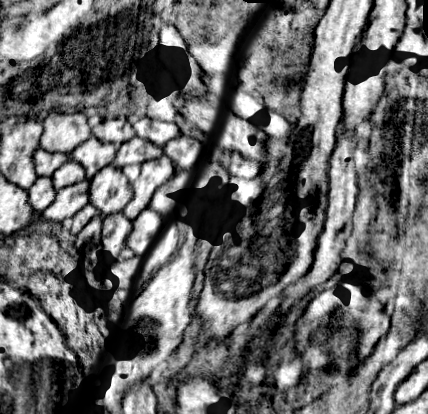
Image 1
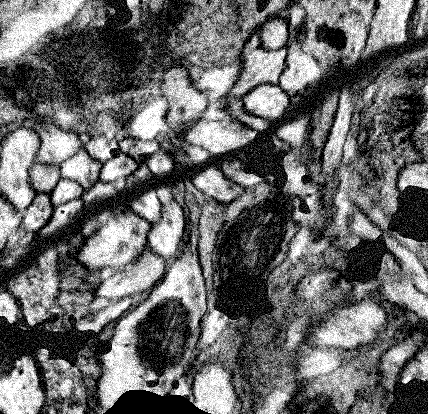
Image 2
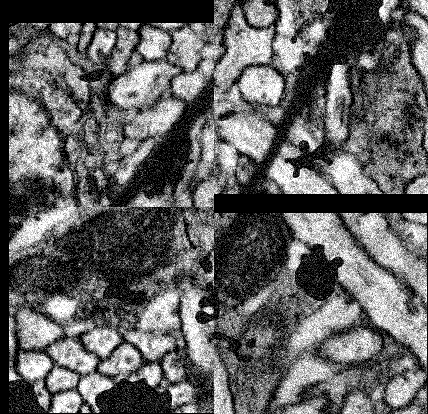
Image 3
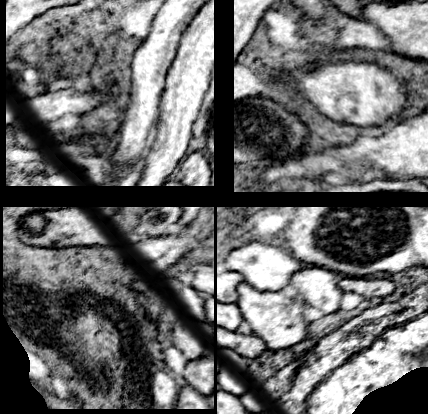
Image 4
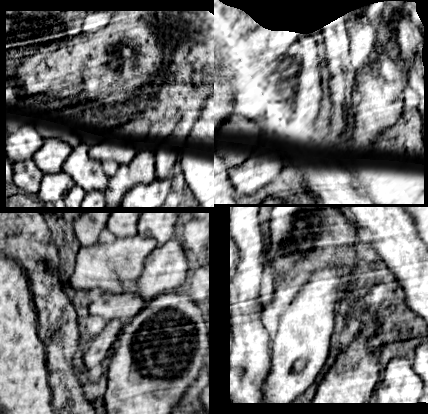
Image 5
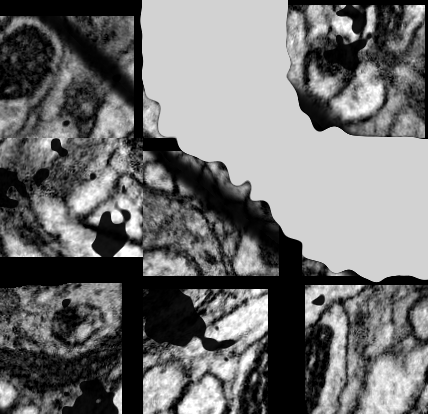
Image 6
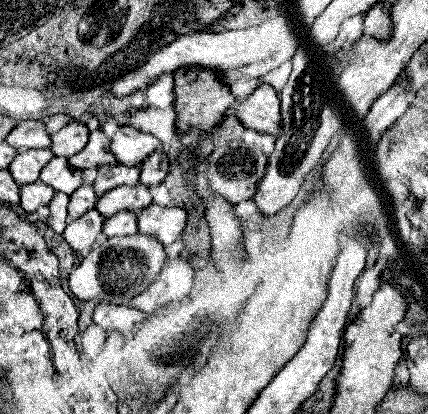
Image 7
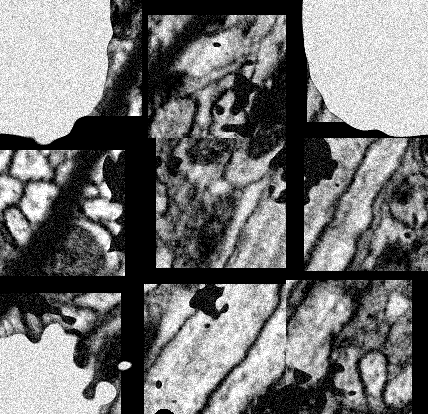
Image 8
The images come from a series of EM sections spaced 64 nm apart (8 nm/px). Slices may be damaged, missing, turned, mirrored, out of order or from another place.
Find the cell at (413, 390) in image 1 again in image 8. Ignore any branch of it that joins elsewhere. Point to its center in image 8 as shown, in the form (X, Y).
(373, 367)

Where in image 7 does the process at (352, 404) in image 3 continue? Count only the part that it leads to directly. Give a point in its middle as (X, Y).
(427, 377)

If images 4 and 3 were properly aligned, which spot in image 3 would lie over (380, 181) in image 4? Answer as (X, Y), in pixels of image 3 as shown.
(199, 155)

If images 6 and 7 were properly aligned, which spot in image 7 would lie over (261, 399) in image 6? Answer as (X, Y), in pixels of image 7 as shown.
(310, 94)

